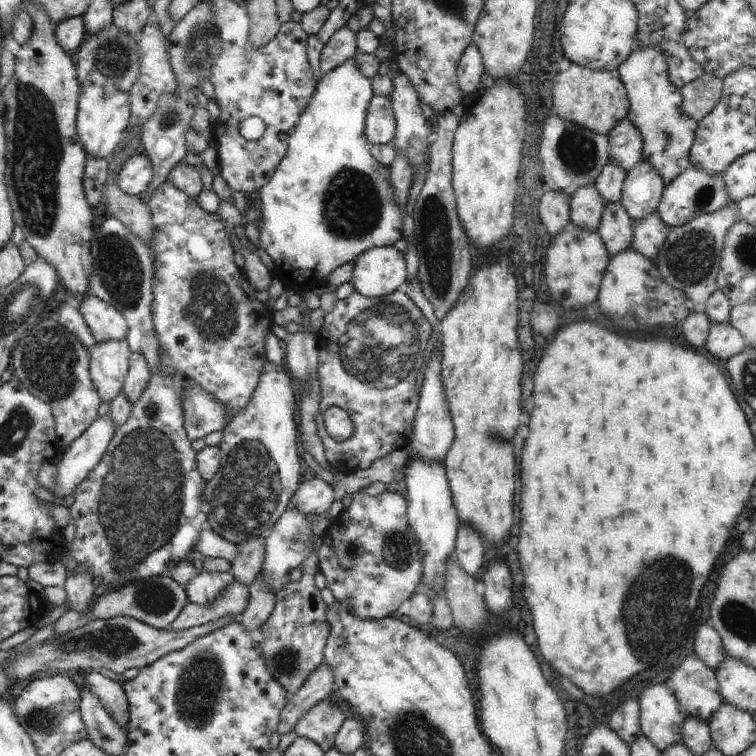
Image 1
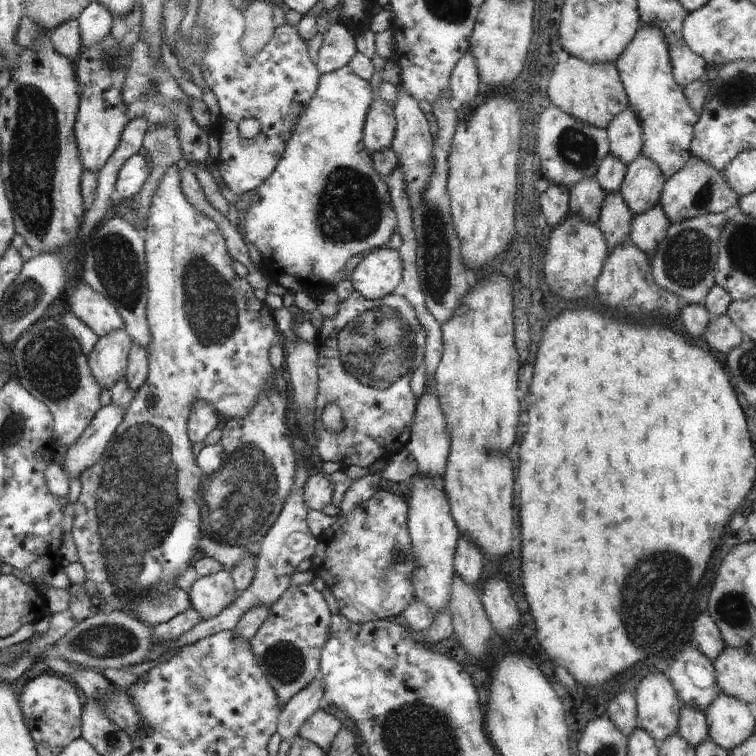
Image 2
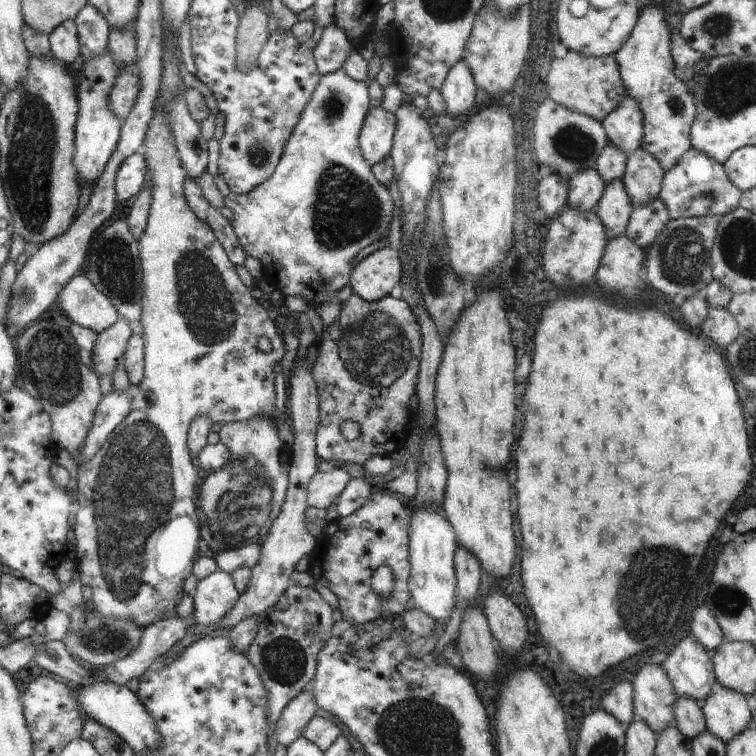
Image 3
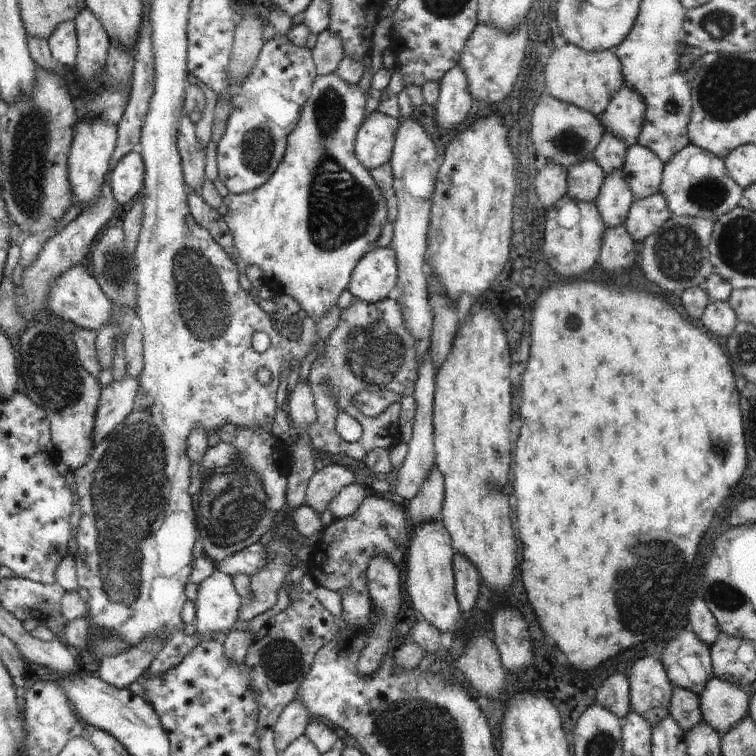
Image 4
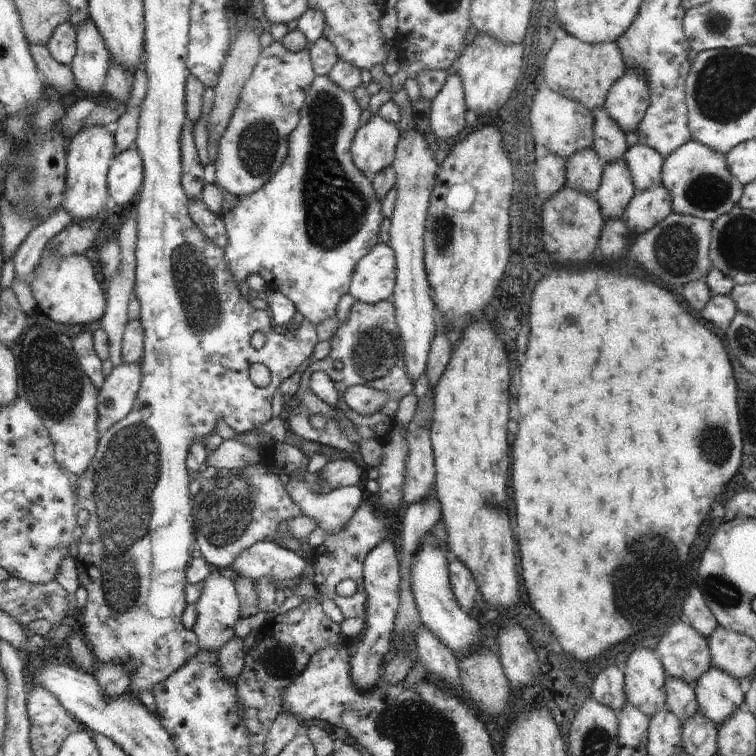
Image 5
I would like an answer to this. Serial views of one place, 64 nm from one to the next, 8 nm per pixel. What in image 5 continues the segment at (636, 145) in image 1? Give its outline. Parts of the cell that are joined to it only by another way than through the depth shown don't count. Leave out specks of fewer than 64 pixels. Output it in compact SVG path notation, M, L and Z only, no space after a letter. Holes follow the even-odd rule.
M625 68L604 98L606 114L620 126L624 135L637 132L636 126L646 115L650 97L644 74Z

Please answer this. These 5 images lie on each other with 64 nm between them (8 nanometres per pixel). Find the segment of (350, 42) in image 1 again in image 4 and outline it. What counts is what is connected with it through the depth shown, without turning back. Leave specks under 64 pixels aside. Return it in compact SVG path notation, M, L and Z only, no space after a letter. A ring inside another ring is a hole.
M327 29L320 32L310 46L317 75L327 76L336 72L344 58L342 40Z

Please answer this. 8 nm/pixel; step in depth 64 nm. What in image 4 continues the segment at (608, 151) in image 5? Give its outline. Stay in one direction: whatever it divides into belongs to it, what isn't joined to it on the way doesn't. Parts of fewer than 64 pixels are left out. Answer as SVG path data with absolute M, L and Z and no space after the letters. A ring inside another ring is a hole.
M600 124L600 126L604 130L604 136L598 142L598 148L594 152L594 160L602 168L604 175L612 174L614 170L621 170L624 167L628 146L623 144L622 140L618 140L618 136L610 134L604 128L604 124Z

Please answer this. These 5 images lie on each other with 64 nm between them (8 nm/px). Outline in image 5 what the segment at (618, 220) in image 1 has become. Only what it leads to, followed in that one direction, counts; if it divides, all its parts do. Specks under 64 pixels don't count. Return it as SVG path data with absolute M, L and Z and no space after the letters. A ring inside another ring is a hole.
M624 158L603 164L600 186L594 194L600 204L603 219L624 218L628 202L635 194L630 168Z

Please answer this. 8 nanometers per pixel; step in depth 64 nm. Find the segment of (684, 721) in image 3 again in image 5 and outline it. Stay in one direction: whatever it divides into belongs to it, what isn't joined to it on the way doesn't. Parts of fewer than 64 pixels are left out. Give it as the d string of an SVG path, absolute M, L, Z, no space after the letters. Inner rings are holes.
M666 676L664 692L666 692L667 710L670 710L681 722L694 716L694 712L699 712L694 689L684 680Z

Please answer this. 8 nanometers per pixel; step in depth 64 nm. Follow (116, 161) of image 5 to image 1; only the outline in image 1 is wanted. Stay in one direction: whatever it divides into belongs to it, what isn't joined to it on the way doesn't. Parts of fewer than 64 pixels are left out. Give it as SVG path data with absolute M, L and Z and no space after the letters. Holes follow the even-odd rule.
M141 151L130 156L117 174L118 187L128 196L143 196L152 180L152 164Z

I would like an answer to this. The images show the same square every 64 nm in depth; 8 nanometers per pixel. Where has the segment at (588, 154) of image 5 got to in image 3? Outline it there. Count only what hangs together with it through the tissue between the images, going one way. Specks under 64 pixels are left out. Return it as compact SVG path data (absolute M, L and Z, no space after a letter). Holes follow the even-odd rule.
M586 168L572 174L568 181L568 206L597 213L598 202L604 193L604 180L596 168Z

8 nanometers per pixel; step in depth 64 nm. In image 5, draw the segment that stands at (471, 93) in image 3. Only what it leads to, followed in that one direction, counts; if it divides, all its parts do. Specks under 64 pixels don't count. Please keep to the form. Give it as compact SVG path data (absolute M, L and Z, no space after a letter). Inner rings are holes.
M452 71L430 106L430 129L440 141L458 136L466 126L466 102L460 76Z

